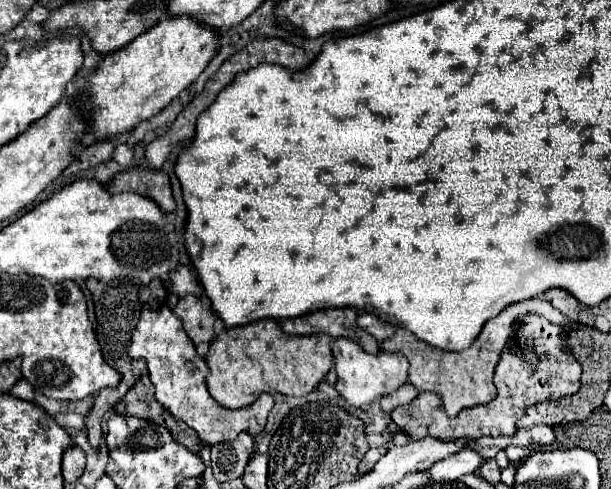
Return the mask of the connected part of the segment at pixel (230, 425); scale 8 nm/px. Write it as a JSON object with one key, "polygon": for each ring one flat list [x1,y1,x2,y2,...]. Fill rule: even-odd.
{"polygon":[[162,306,160,310,148,310,144,308,138,320,138,326,132,334,132,346,130,346,130,358,144,358,148,366,150,380,156,388,156,400,176,418,188,424,192,430,196,430,198,438,204,444,218,444,218,442,230,442,236,440,240,432,250,432,252,436,258,436,264,426,266,418,274,406,274,398,270,394,262,394,252,406,240,408,240,410,228,410,222,408,206,390,206,375,210,372,205,359,198,358,196,348,192,346,188,334,184,334,180,318,172,314,168,306],[194,360,194,370,186,370,184,362]]}

